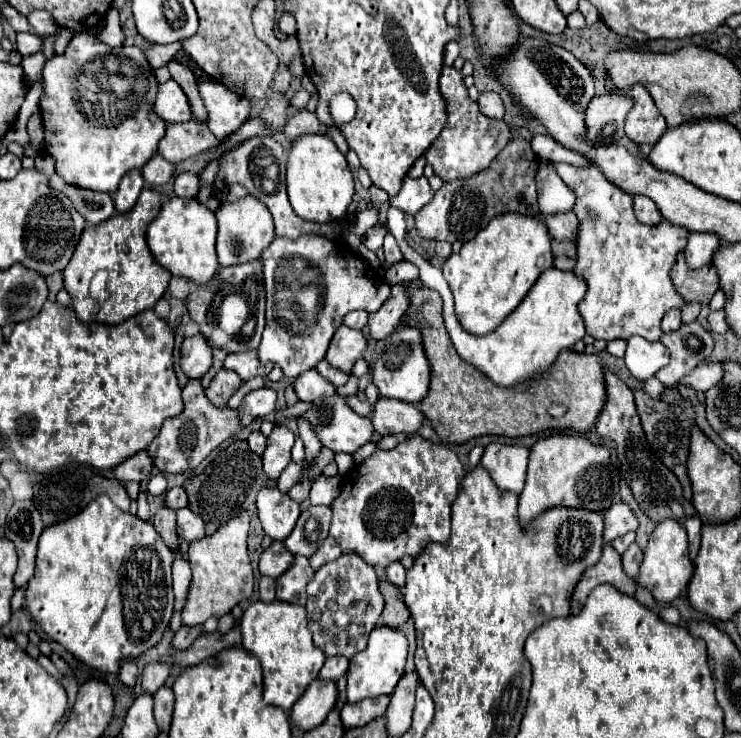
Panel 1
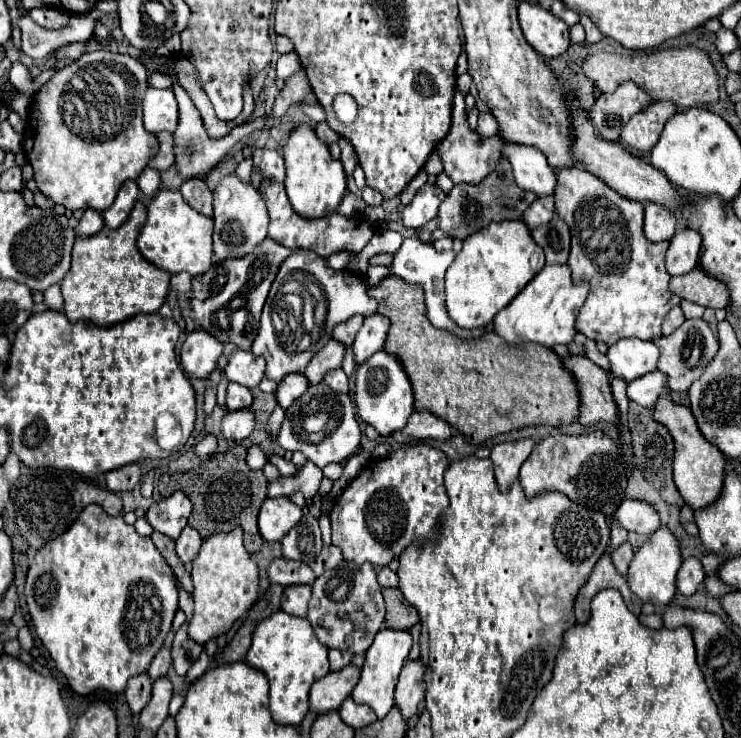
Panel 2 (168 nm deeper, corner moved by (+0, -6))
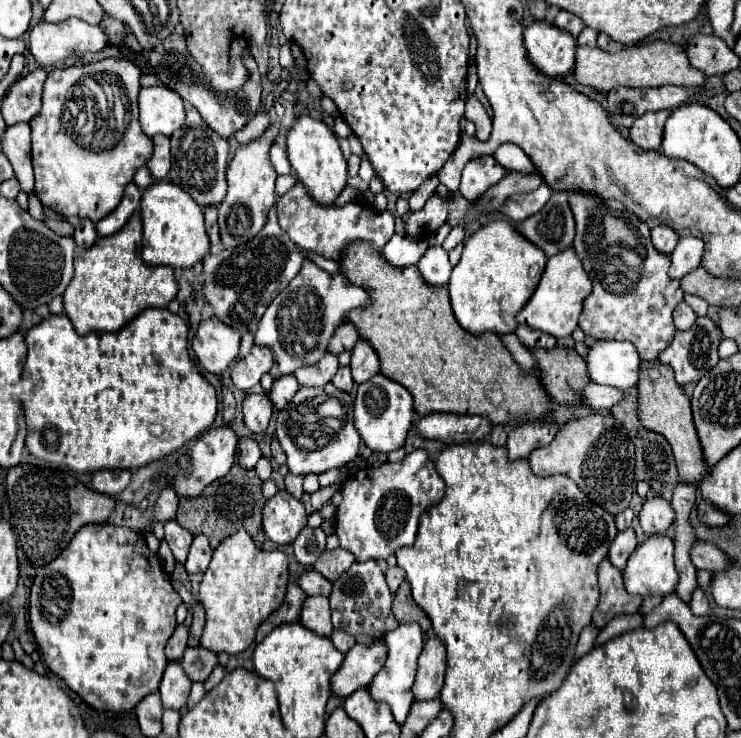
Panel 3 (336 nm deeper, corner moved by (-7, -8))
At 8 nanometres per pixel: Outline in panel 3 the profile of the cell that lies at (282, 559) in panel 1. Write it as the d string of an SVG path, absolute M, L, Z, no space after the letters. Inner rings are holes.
M304 571L298 579L298 585L304 589L306 595L324 595L328 597L332 591L332 583L328 579L322 579L322 575L318 575L318 571Z

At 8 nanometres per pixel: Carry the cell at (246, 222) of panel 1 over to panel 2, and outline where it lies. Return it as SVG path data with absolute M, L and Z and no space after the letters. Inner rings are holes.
M227 175L219 179L213 191L213 197L215 197L213 199L213 209L215 209L213 213L213 221L215 221L213 253L215 253L215 259L223 261L227 257L243 257L251 253L251 249L259 245L263 237L267 237L267 225L269 225L267 209L265 209L259 189L255 189L251 183L241 181L237 175Z

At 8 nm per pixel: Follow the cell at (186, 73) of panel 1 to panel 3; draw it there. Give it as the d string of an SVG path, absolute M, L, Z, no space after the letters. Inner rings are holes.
M186 107L186 123L180 131L172 135L172 169L170 179L178 187L182 187L200 207L216 205L226 195L226 165L230 155L230 143L222 139L216 131L206 127L206 121L194 111L194 107Z

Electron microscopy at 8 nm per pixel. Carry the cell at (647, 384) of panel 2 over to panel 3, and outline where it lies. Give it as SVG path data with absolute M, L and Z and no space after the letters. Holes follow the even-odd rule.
M590 383L584 389L584 405L590 405L594 409L612 409L622 399L624 399L624 391L618 391L614 387Z

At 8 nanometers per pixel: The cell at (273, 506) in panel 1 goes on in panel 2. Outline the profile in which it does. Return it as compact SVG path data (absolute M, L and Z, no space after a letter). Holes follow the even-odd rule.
M289 497L265 499L259 511L259 533L267 541L281 541L299 519L301 507L297 507Z

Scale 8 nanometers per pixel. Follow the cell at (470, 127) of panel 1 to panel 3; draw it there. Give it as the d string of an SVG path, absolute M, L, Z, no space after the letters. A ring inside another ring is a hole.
M480 155L470 159L462 171L462 183L460 183L460 193L468 199L474 201L478 199L488 187L498 183L506 175L506 169L492 157L492 155Z

